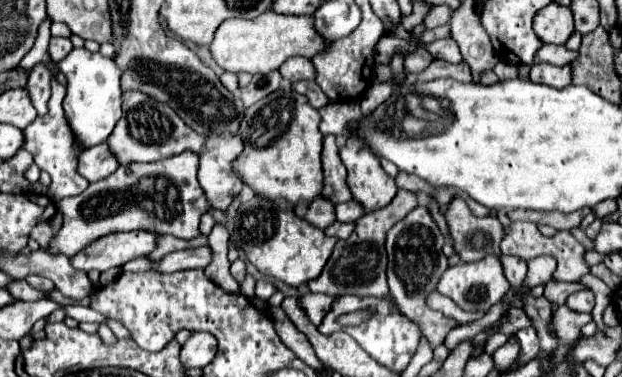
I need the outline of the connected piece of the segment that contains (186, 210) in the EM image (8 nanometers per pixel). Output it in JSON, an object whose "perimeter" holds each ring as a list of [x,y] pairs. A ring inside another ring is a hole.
{"perimeter":[[[184,151],[180,155],[154,161],[120,165],[110,177],[90,183],[88,189],[76,197],[66,197],[58,203],[62,213],[62,229],[49,242],[47,251],[62,253],[71,258],[84,249],[90,241],[114,231],[156,231],[180,239],[196,239],[198,219],[208,209],[208,201],[196,179],[198,155]]]}

